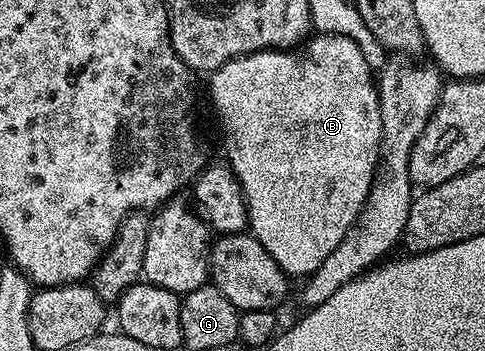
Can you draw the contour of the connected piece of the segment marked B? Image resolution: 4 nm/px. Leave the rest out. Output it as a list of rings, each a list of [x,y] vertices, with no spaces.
[[[321,33],[302,42],[301,47],[286,49],[263,49],[259,53],[247,53],[244,57],[235,57],[226,61],[220,69],[210,74],[211,105],[215,108],[215,117],[219,120],[219,129],[223,132],[223,149],[227,152],[226,164],[235,172],[235,177],[243,189],[243,198],[247,204],[247,223],[251,236],[256,237],[265,247],[265,251],[274,259],[284,273],[292,278],[306,278],[315,273],[329,255],[333,255],[333,247],[345,239],[345,231],[355,226],[363,204],[371,190],[375,178],[375,170],[379,163],[379,144],[381,135],[381,103],[377,88],[377,77],[371,64],[365,59],[361,47],[353,43],[353,39],[345,39],[341,35]]]

